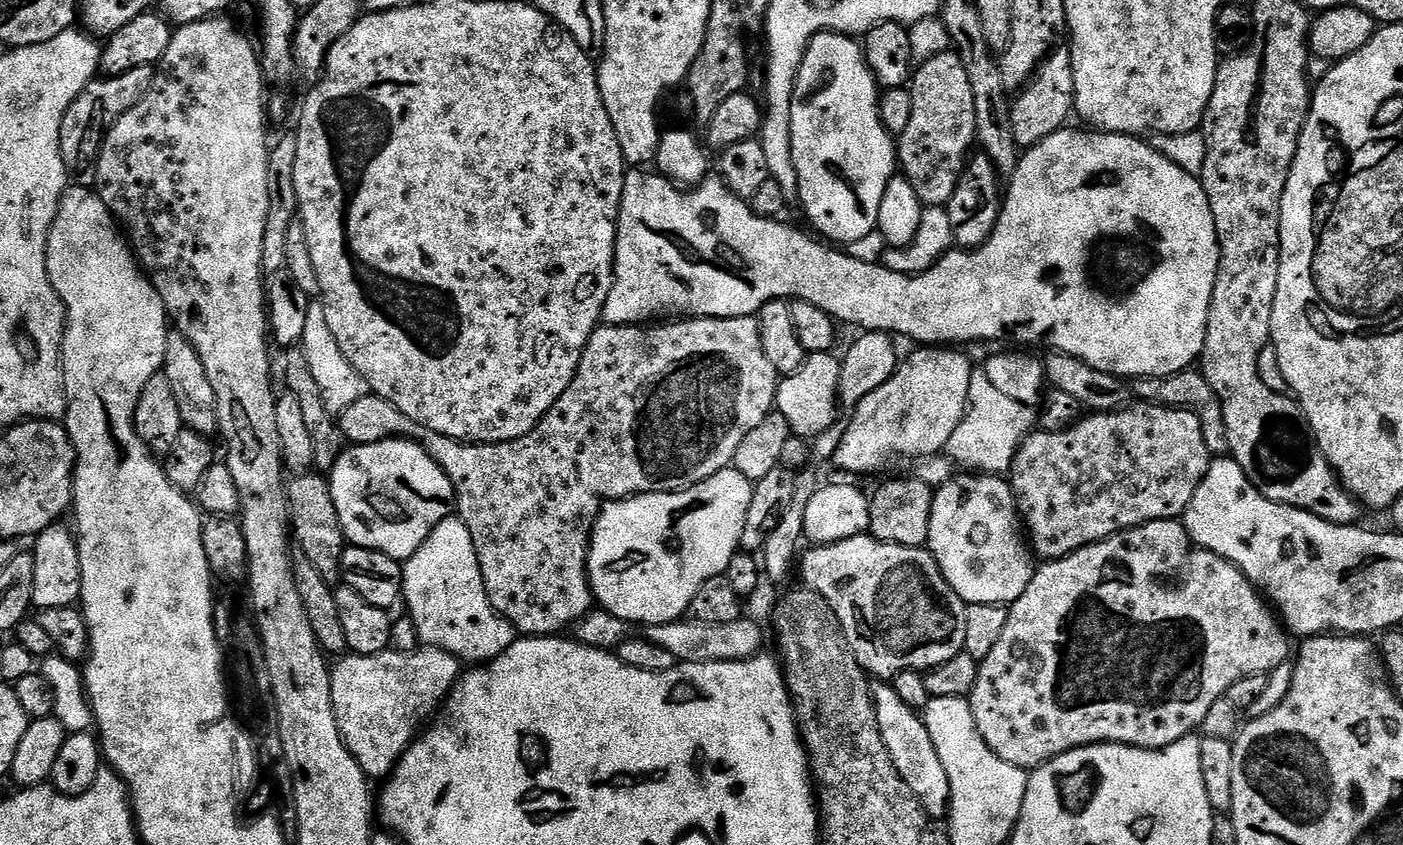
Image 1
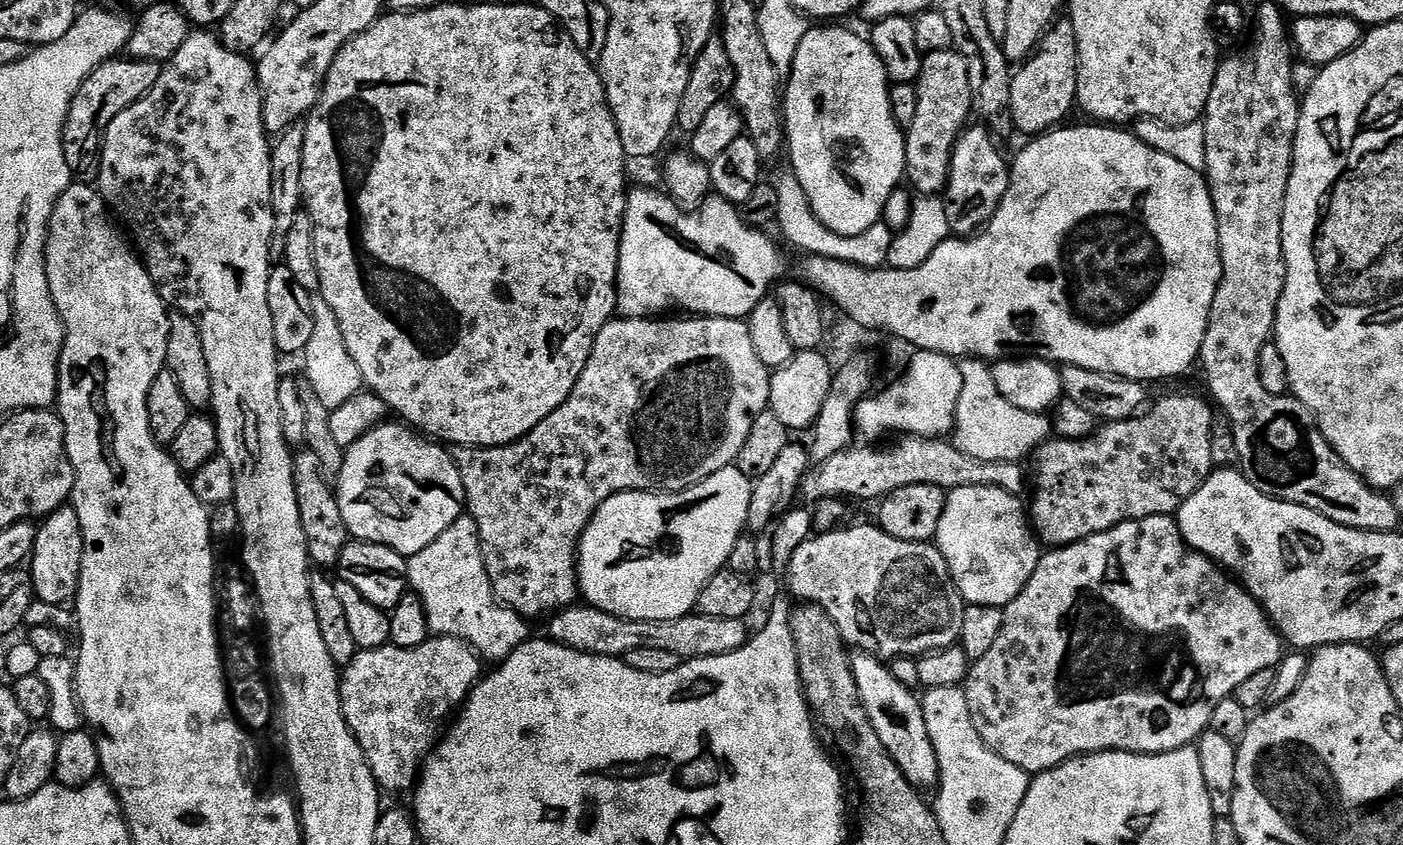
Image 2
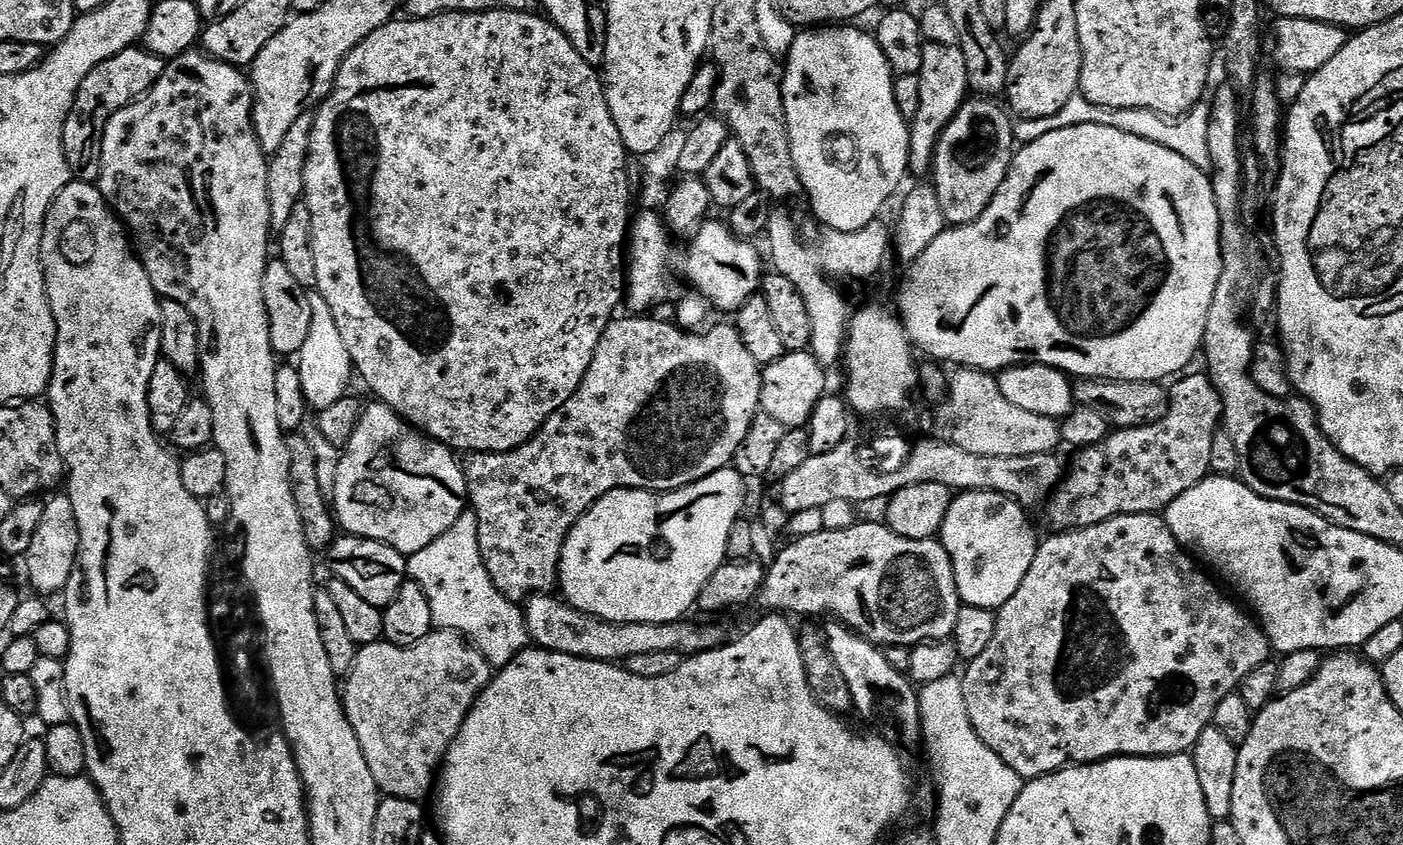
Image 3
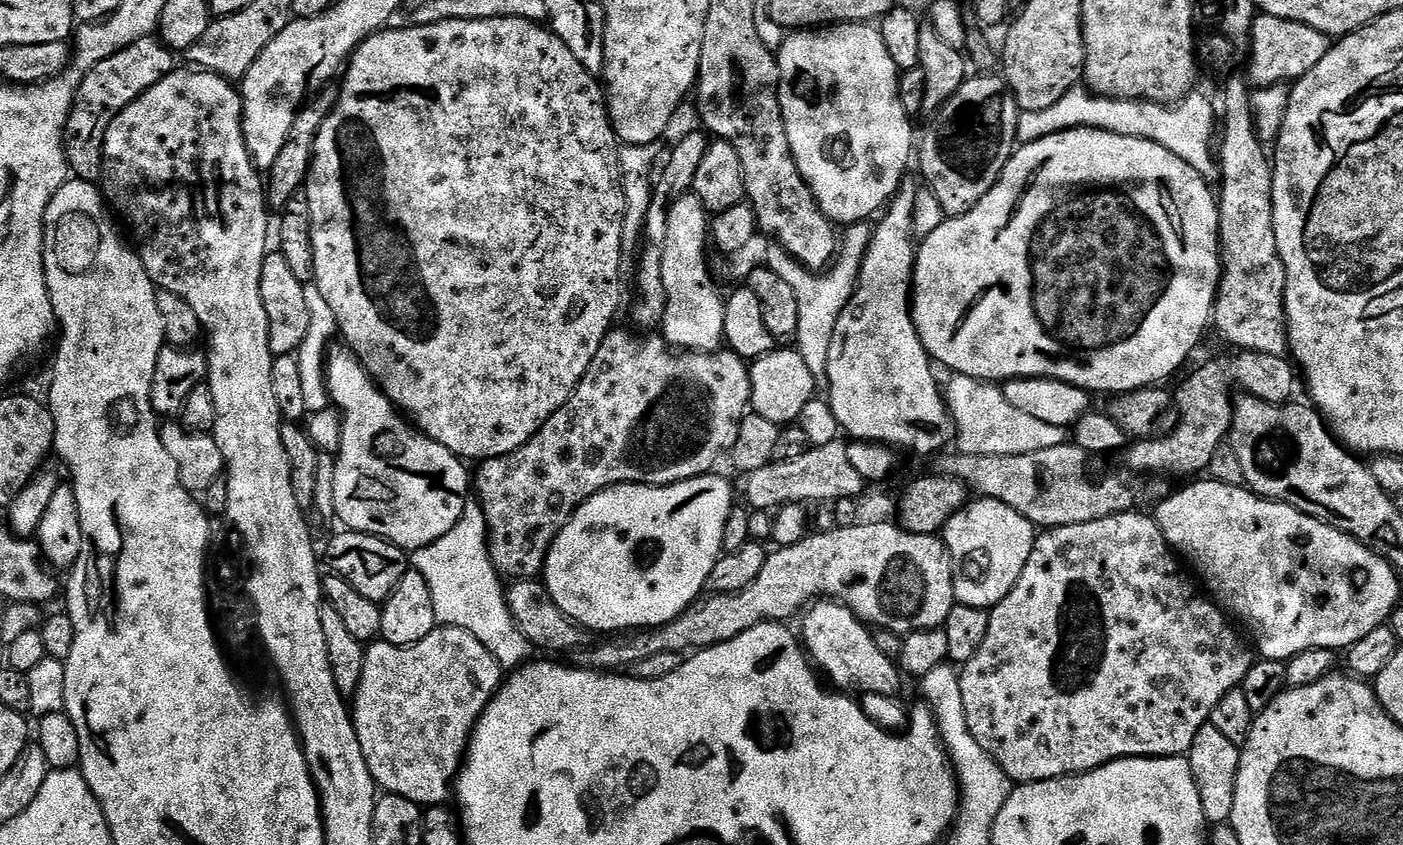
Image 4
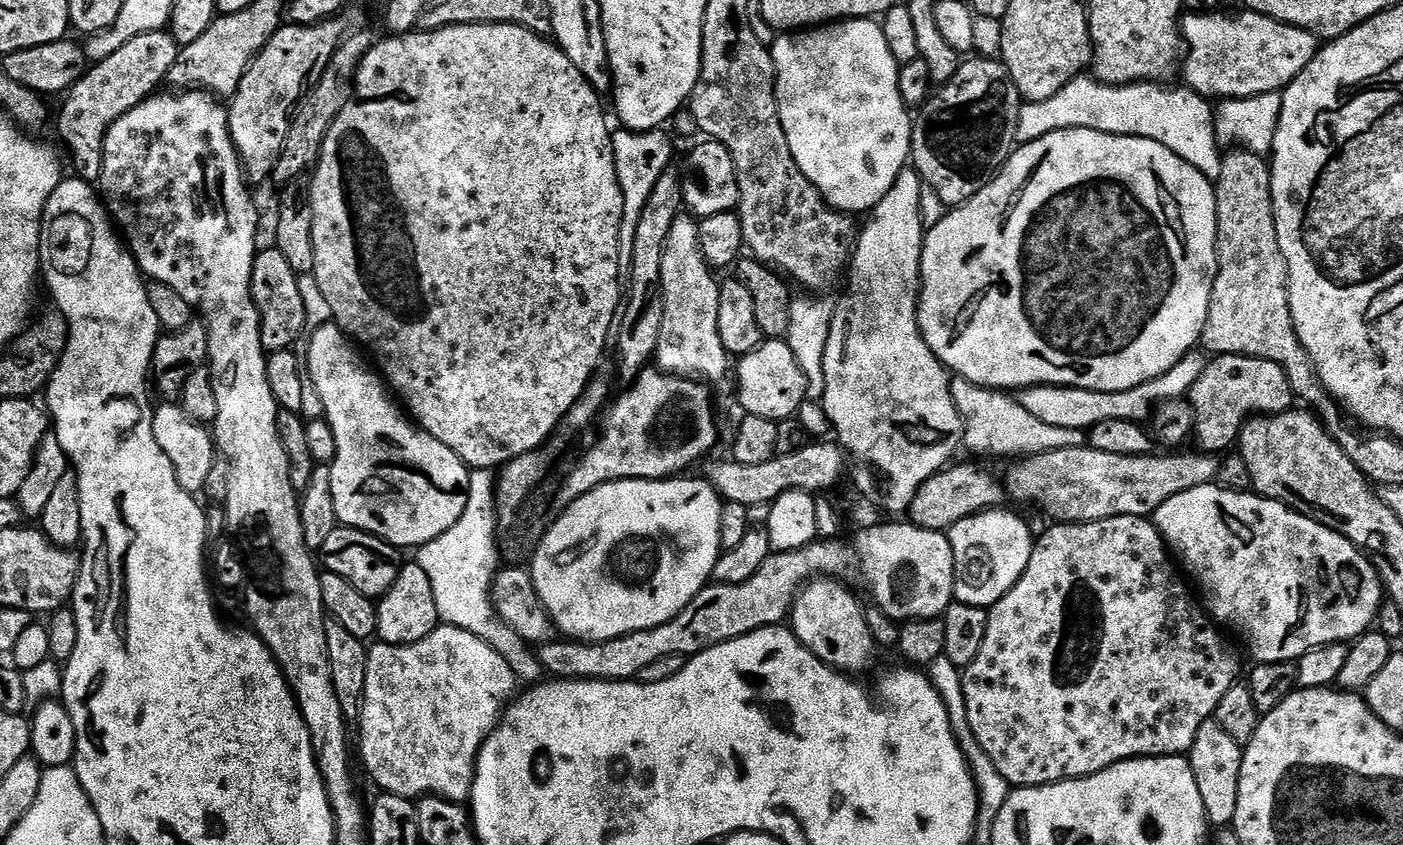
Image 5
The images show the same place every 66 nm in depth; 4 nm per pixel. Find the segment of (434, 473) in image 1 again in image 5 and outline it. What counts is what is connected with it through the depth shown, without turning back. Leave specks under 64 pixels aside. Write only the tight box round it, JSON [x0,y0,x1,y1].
[306,324,470,550]

